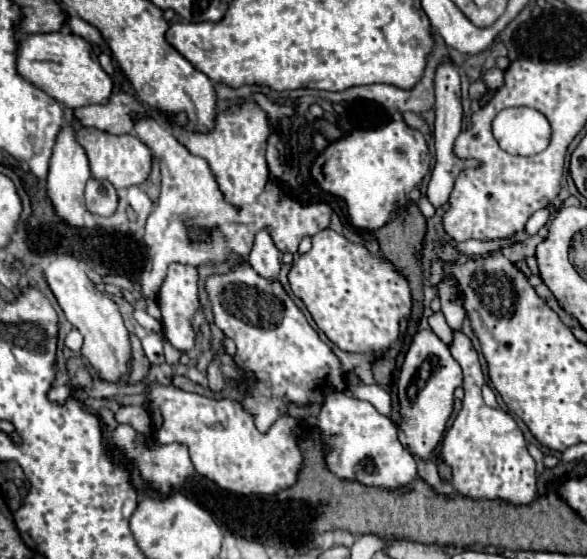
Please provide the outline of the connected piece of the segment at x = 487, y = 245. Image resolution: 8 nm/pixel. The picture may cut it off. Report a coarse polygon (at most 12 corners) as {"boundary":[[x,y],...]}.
{"boundary":[[466,240],[456,244],[460,252],[474,256],[512,244],[506,240]]}

